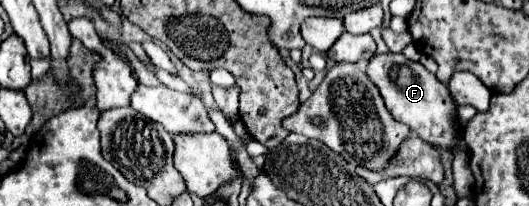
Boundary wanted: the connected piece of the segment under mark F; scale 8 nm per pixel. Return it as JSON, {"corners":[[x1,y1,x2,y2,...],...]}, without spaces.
{"corners":[[376,54,368,64,368,78,380,90,388,112,402,124,410,126,422,140,438,148,452,148,458,142,458,124,456,124,456,104,450,98,446,84,438,82,420,62,404,58,404,54]]}

